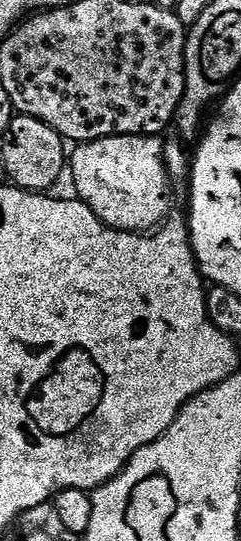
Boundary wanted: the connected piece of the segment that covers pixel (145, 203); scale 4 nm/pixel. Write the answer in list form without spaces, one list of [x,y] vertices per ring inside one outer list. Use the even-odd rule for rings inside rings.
[[[108,136],[77,144],[71,152],[73,188],[81,200],[108,228],[120,232],[148,233],[156,229],[170,215],[169,187],[171,181],[165,171],[165,145],[161,136]]]

